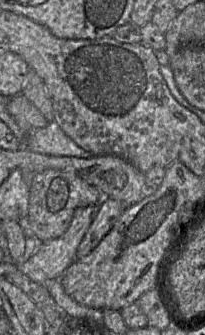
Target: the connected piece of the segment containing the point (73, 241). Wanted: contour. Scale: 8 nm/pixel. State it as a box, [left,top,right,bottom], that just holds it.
[17,204,99,284]

